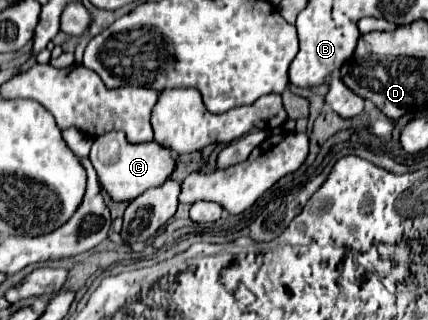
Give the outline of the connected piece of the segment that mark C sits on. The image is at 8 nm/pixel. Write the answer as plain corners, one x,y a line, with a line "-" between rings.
110,132
100,136
92,144
90,162
98,172
98,180
108,190
112,200
134,200
136,196
144,194
148,188
162,186
176,168
176,158
172,156
170,148
158,142
144,142
144,144
130,144
122,132

